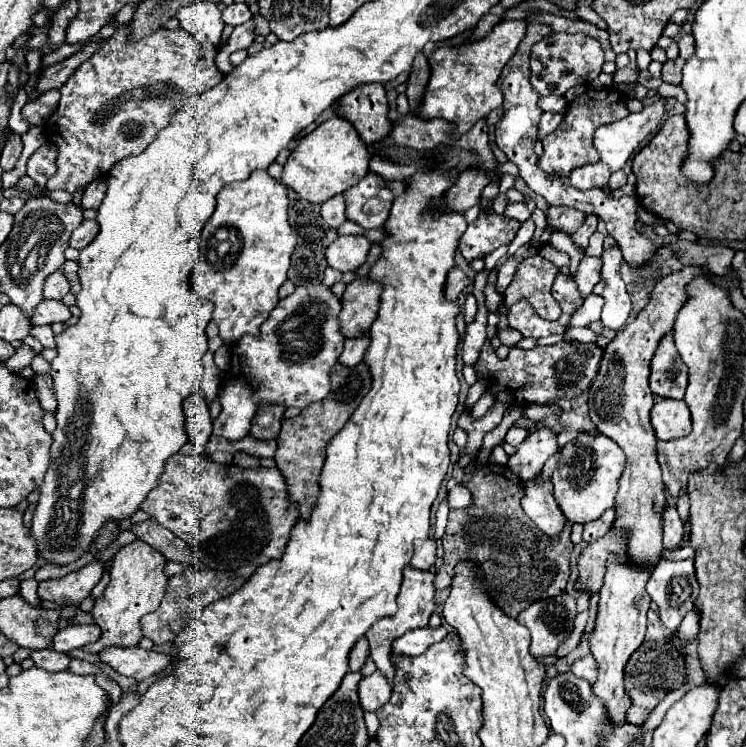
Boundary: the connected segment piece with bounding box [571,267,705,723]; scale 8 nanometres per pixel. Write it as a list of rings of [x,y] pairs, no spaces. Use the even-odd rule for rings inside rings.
[[[683,267],[677,273],[671,273],[655,285],[651,291],[651,299],[647,307],[627,325],[625,331],[617,333],[617,337],[607,345],[597,377],[589,389],[589,417],[595,427],[613,439],[623,453],[627,455],[627,463],[623,475],[619,479],[617,491],[617,519],[613,529],[625,531],[627,537],[627,563],[617,563],[611,559],[605,573],[605,583],[599,591],[599,609],[595,619],[595,629],[589,633],[589,647],[593,655],[585,655],[571,665],[571,671],[577,677],[593,683],[595,695],[607,703],[607,713],[613,723],[626,722],[626,711],[631,707],[631,697],[627,695],[623,683],[623,669],[631,653],[643,643],[645,623],[649,611],[649,595],[645,591],[645,583],[651,577],[653,567],[649,563],[657,563],[661,559],[661,511],[667,503],[665,487],[661,481],[661,469],[655,455],[657,437],[649,421],[649,411],[653,407],[653,393],[649,389],[649,363],[651,357],[663,339],[673,329],[675,317],[683,303],[687,301],[685,285],[697,275],[705,273],[699,267]]]

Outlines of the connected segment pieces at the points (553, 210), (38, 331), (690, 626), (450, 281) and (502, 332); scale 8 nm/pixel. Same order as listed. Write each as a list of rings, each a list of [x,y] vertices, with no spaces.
[[[549,207],[547,221],[549,221],[549,225],[555,225],[565,233],[573,233],[583,225],[585,213],[579,213],[571,207]]]
[[[49,325],[33,327],[33,329],[31,329],[31,335],[33,335],[35,339],[39,339],[39,343],[41,343],[43,347],[55,347],[55,335],[53,335],[53,331],[51,331]]]
[[[693,607],[681,621],[679,639],[695,639],[697,633],[699,633],[699,615],[697,615],[697,609]]]
[[[453,267],[453,269],[449,271],[449,277],[447,277],[447,289],[445,289],[447,299],[455,301],[455,299],[459,297],[459,293],[461,293],[463,289],[467,289],[467,287],[469,287],[467,275],[465,275],[459,267]]]
[[[511,327],[499,329],[499,331],[497,331],[497,337],[499,337],[499,341],[501,341],[503,345],[507,345],[507,347],[513,347],[519,339],[523,339],[523,335],[519,335],[519,331],[515,331],[515,329],[511,329]]]

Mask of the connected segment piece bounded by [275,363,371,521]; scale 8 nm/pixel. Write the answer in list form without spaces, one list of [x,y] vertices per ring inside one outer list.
[[[359,363],[357,367],[343,367],[335,365],[331,373],[331,391],[327,399],[315,401],[309,407],[305,407],[297,417],[283,419],[281,433],[277,435],[277,453],[275,463],[281,475],[287,483],[287,495],[299,509],[299,519],[307,521],[311,515],[313,503],[319,495],[319,473],[325,463],[325,447],[331,441],[331,437],[337,435],[337,431],[343,427],[343,423],[353,415],[353,411],[359,407],[361,399],[367,395],[371,387],[371,375],[365,367],[365,363]]]

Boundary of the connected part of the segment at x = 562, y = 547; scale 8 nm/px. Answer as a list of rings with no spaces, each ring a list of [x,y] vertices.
[[[475,461],[465,467],[465,475],[461,481],[465,487],[469,487],[471,493],[475,493],[475,501],[467,509],[453,509],[449,511],[449,523],[447,531],[443,535],[443,549],[445,549],[445,561],[441,571],[435,575],[435,587],[445,589],[451,585],[451,579],[455,577],[453,567],[461,561],[473,561],[479,569],[479,581],[487,585],[487,595],[499,609],[503,609],[509,617],[517,617],[523,609],[527,609],[531,603],[547,597],[561,595],[565,591],[565,585],[569,581],[569,557],[573,551],[573,543],[569,535],[559,535],[559,537],[549,537],[545,535],[527,515],[521,511],[521,495],[523,495],[523,481],[507,467],[507,465],[481,465],[477,467]]]

